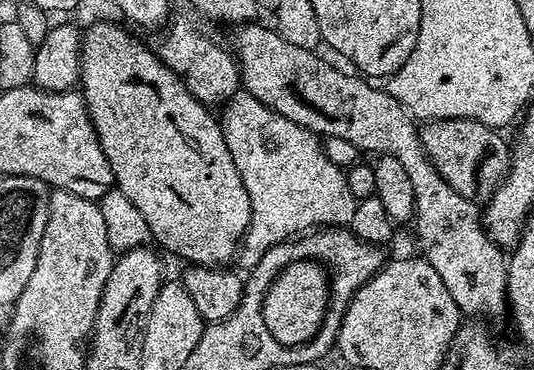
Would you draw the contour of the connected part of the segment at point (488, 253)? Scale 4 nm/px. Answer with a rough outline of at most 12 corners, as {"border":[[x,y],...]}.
{"border":[[275,28],[232,37],[243,92],[398,159],[419,252],[461,314],[505,316],[508,262],[407,109]]}

